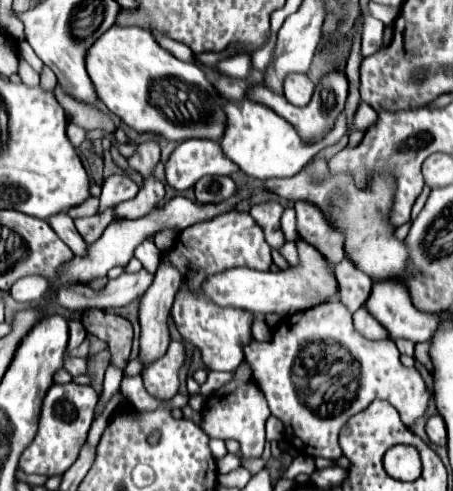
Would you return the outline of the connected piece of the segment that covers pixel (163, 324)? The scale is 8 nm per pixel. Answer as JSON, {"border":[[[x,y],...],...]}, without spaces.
{"border":[[[161,260],[159,270],[153,278],[153,284],[147,288],[147,292],[143,294],[143,298],[139,298],[139,322],[141,322],[141,352],[139,358],[143,362],[143,368],[149,366],[149,362],[159,360],[169,346],[169,332],[167,332],[167,318],[169,318],[169,310],[173,306],[175,294],[181,286],[181,274],[179,270],[175,270],[167,260]]]}

